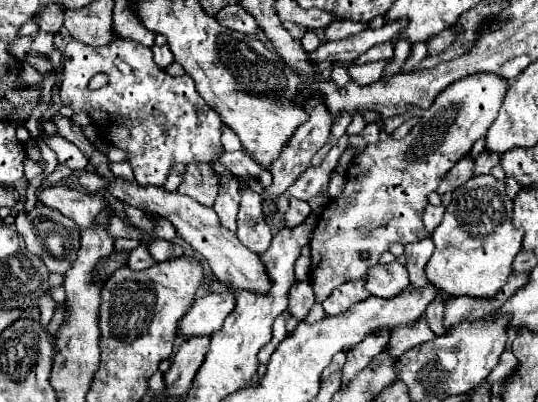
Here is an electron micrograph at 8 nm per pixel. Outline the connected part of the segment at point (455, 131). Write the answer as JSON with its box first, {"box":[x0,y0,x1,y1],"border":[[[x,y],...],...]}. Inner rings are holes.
{"box":[310,73,508,303],"border":[[[478,73],[478,77],[454,81],[450,89],[444,89],[436,97],[430,109],[414,109],[402,117],[388,117],[384,121],[388,139],[368,145],[362,155],[352,159],[346,169],[348,183],[342,195],[328,203],[314,229],[310,241],[310,283],[318,303],[322,303],[338,285],[364,279],[366,271],[378,263],[380,255],[388,251],[390,243],[398,241],[406,245],[430,237],[422,223],[428,193],[436,191],[438,183],[454,167],[454,163],[468,155],[472,145],[486,135],[486,129],[490,129],[494,117],[498,117],[506,89],[508,81],[502,81],[502,77]],[[414,115],[420,115],[422,121],[404,139],[392,139],[392,131]]]}

